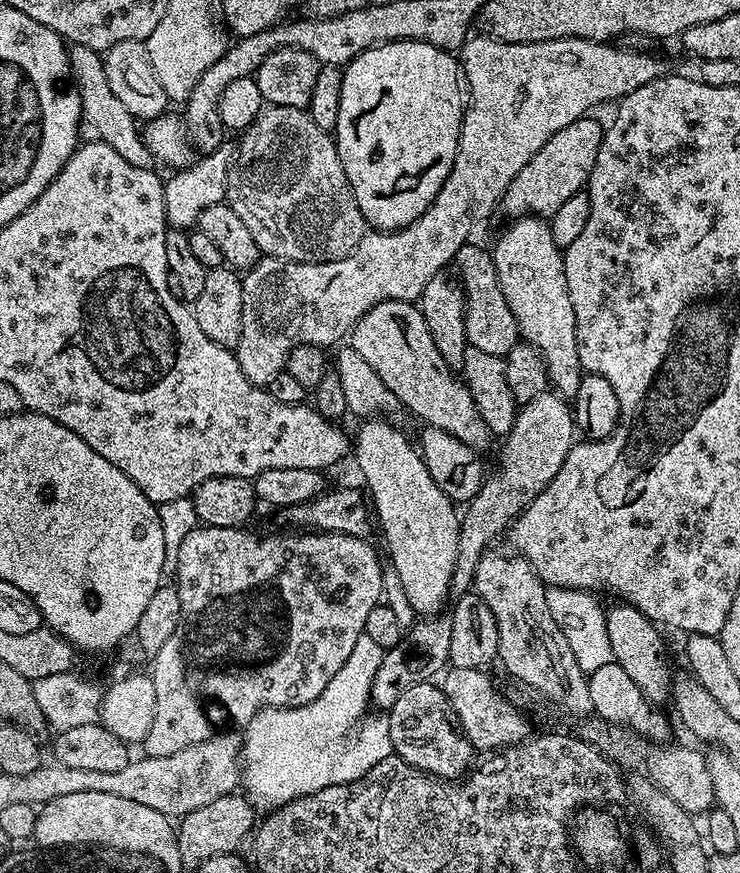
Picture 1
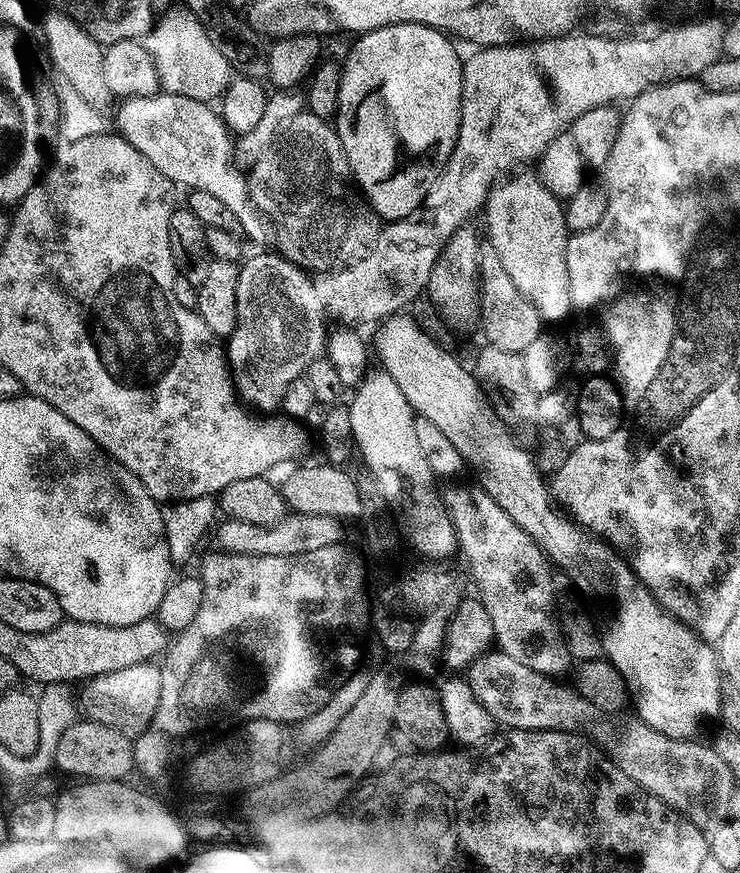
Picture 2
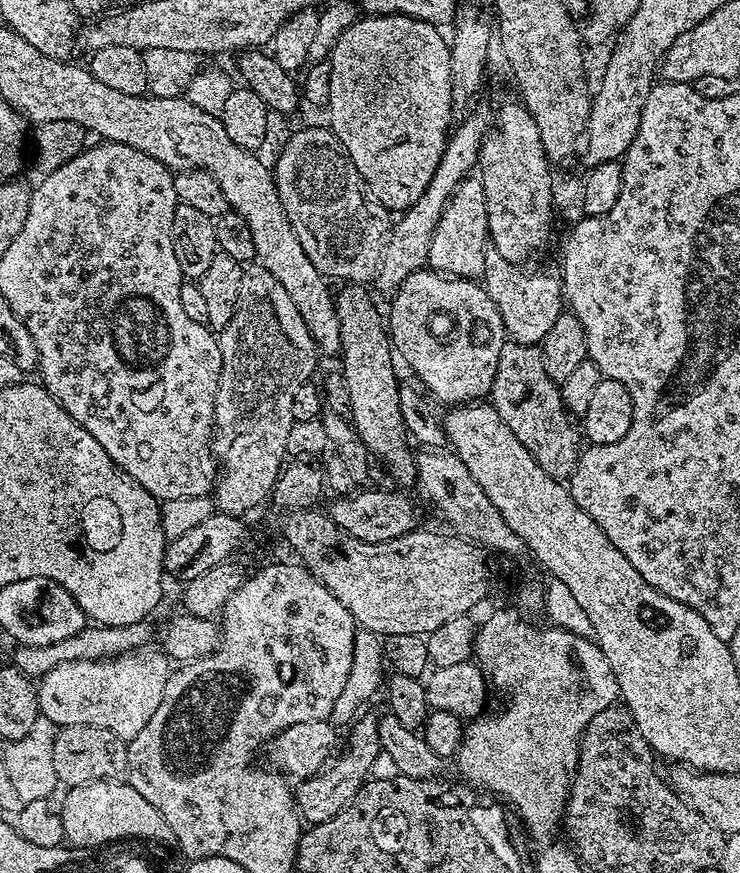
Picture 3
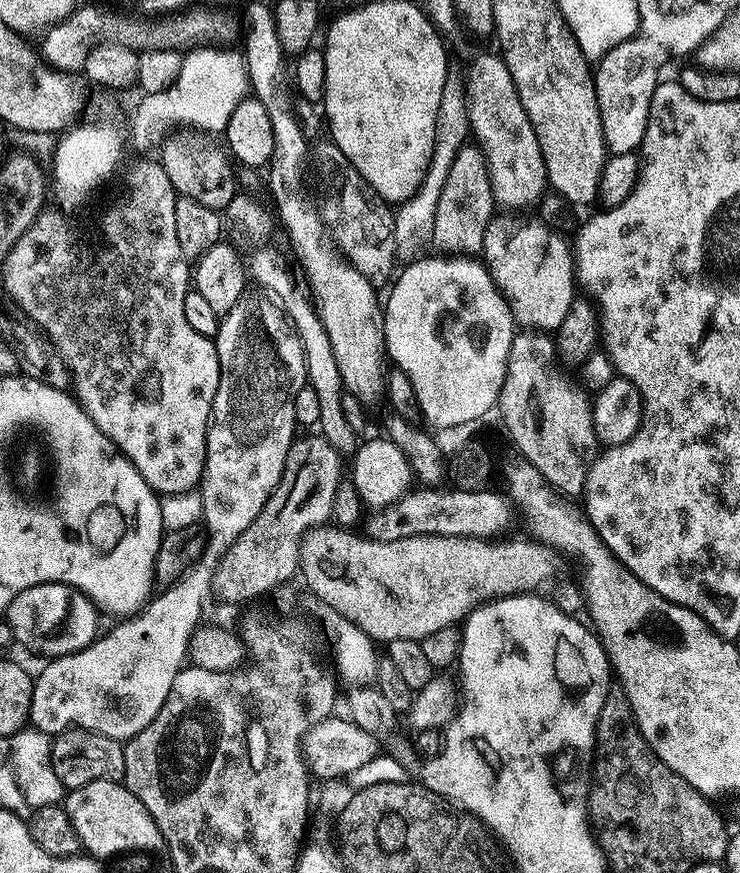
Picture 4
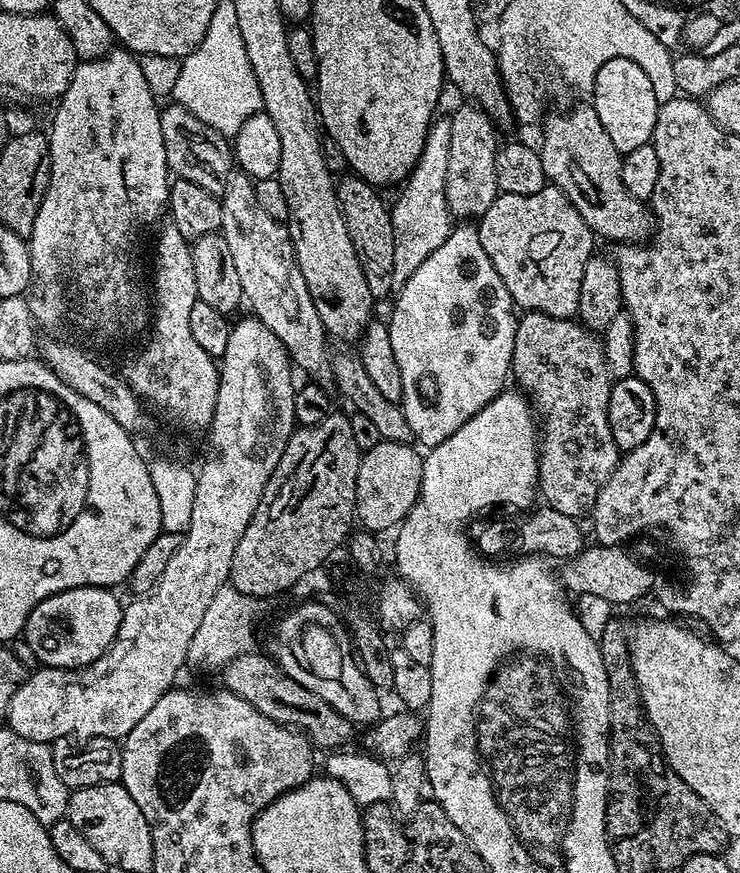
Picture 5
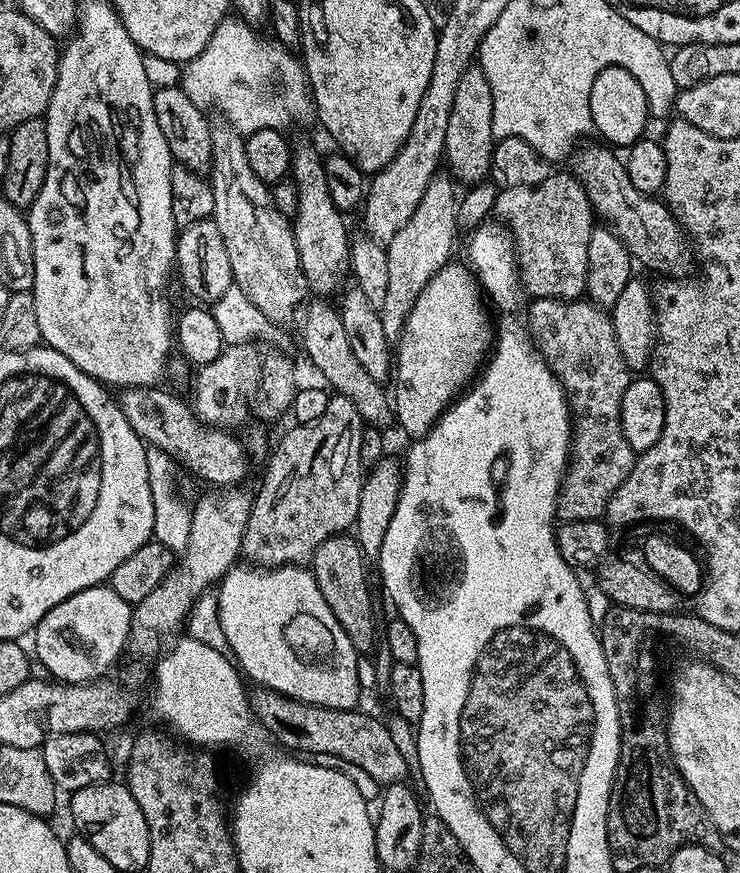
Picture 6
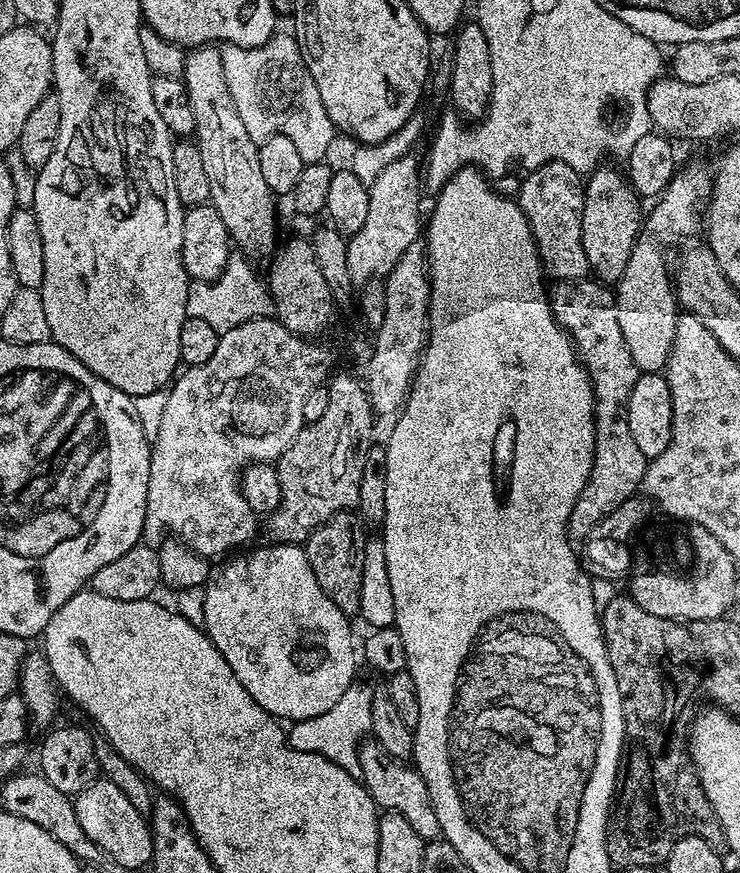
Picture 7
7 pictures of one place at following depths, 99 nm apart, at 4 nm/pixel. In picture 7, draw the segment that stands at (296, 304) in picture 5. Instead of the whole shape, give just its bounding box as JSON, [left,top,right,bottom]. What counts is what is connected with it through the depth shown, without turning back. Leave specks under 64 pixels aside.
[182,46,278,257]

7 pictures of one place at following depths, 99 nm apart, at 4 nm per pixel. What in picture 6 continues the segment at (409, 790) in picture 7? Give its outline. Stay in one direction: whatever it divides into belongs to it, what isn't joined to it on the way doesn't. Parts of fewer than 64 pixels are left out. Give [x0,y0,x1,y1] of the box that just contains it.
[249,688,410,786]

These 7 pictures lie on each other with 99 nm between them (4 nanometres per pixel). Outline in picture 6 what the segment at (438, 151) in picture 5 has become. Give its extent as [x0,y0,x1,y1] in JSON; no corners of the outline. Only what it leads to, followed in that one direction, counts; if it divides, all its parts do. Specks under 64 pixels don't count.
[379,174,458,342]

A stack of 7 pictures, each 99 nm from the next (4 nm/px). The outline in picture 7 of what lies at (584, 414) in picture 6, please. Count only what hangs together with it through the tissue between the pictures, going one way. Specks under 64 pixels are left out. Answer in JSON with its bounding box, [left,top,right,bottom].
[548,278,648,542]

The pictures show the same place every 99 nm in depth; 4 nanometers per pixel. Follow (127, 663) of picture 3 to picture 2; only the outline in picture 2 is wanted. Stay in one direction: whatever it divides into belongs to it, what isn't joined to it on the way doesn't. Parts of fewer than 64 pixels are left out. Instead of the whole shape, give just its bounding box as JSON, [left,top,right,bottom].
[78,662,162,734]

